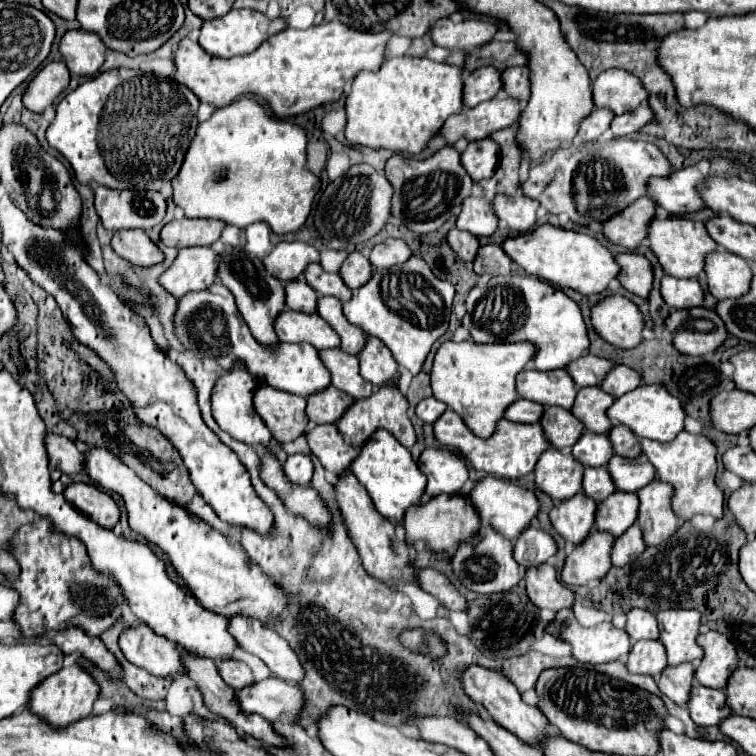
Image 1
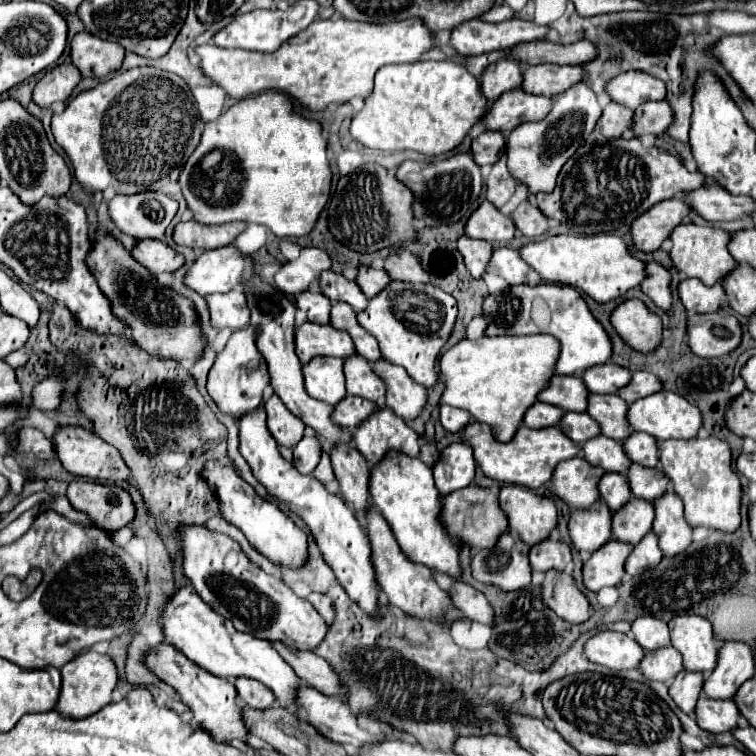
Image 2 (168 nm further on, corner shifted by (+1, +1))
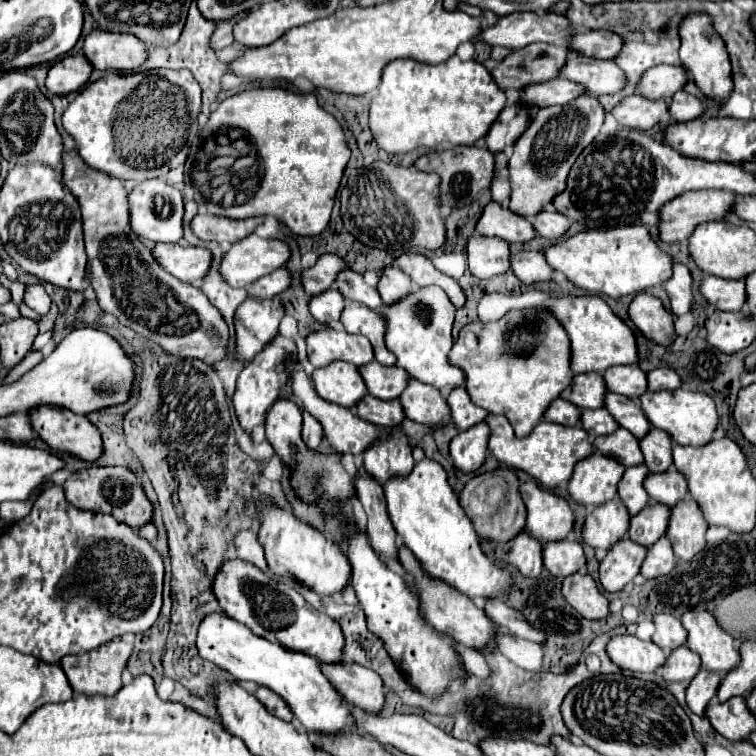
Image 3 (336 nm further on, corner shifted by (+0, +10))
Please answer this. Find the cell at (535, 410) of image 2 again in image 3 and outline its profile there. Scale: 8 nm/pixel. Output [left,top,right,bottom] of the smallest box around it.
[544,400,582,426]

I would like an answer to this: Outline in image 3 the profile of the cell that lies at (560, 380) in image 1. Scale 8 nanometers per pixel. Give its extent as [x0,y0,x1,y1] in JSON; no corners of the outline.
[562,374,608,408]

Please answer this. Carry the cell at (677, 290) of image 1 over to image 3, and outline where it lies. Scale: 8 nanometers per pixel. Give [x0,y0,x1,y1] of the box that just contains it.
[702,276,746,312]

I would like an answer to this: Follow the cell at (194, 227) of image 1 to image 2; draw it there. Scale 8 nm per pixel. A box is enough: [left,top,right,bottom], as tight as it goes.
[173,221,247,251]

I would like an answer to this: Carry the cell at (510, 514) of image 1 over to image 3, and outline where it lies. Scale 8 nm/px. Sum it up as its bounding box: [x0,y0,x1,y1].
[520,482,574,544]

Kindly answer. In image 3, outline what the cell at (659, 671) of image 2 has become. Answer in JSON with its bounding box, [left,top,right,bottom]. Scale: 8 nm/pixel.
[660,646,700,682]

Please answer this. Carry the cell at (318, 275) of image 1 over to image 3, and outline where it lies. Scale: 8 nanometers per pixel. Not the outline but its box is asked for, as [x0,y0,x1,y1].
[336,270,382,310]

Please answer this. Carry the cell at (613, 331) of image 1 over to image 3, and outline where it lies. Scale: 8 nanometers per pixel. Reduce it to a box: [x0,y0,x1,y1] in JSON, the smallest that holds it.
[630,292,676,346]

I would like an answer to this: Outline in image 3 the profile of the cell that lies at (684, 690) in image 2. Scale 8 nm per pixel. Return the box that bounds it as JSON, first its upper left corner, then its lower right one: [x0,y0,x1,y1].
[686,670,722,716]

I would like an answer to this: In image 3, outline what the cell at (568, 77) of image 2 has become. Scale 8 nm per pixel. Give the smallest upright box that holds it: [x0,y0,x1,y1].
[562,54,626,96]

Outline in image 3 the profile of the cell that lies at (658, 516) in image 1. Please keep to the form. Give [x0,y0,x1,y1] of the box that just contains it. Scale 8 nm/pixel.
[668,498,708,560]

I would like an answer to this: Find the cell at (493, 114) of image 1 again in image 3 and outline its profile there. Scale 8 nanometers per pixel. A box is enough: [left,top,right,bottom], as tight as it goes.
[520,78,586,108]

